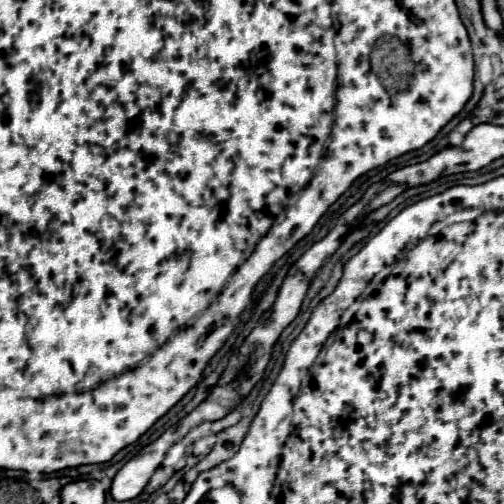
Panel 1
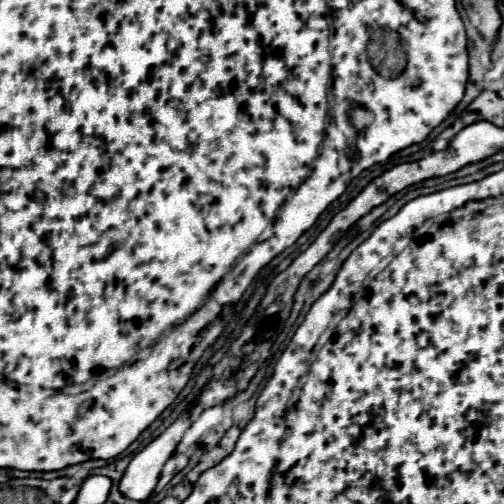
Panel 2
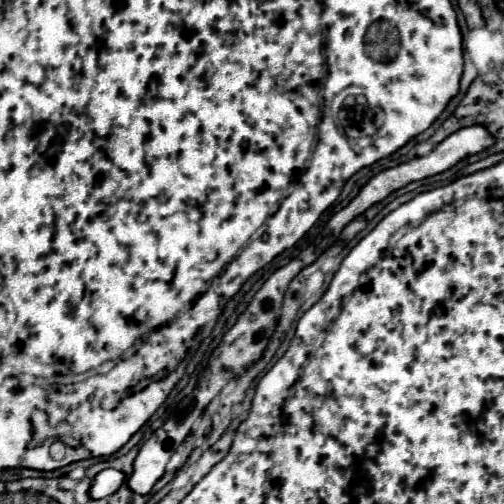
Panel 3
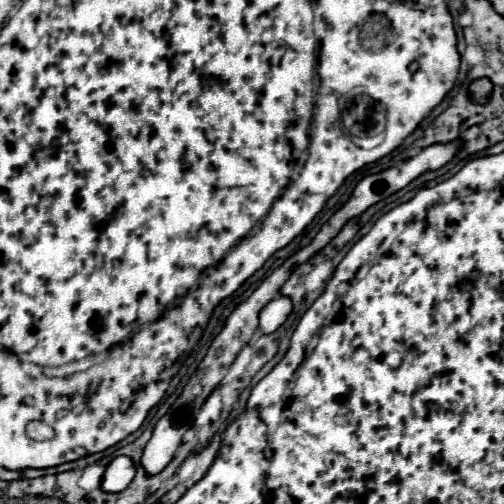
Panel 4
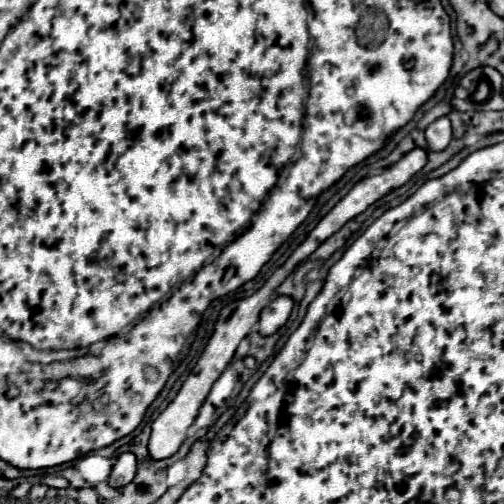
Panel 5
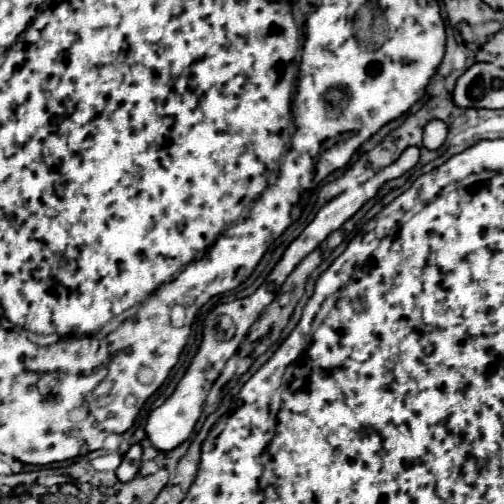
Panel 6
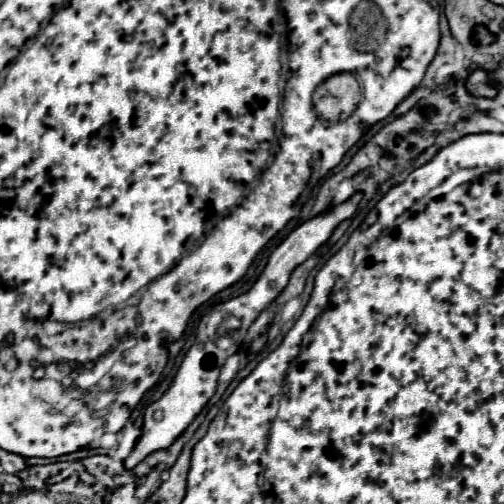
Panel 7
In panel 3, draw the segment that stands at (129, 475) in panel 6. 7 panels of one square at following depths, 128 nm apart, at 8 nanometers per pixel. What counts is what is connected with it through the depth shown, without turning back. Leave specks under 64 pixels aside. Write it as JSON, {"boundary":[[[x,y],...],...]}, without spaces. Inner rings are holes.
{"boundary":[[[102,470],[94,480],[92,480],[92,486],[90,486],[90,498],[94,500],[102,500],[110,494],[114,494],[120,484],[126,480],[126,476],[120,472],[120,470]]]}

